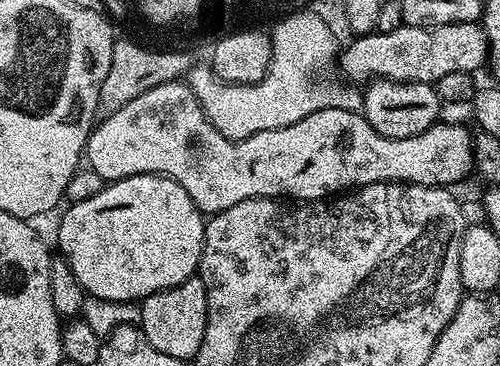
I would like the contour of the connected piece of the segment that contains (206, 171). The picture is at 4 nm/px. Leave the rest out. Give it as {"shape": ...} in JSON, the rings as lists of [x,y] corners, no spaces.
{"shape":[[[172,81],[141,93],[141,97],[133,97],[133,101],[129,101],[129,105],[121,105],[117,113],[102,116],[92,126],[91,136],[87,138],[85,163],[103,181],[134,175],[164,175],[177,181],[177,185],[189,193],[199,211],[212,216],[246,199],[286,197],[291,201],[323,201],[338,196],[344,189],[374,183],[416,183],[447,189],[452,186],[450,183],[459,183],[467,174],[472,174],[475,161],[475,154],[471,152],[472,142],[470,130],[467,132],[461,124],[446,121],[437,122],[425,129],[425,133],[417,133],[413,137],[381,137],[363,114],[343,107],[314,111],[309,113],[309,117],[301,117],[301,121],[281,129],[253,133],[244,139],[227,139],[207,120],[190,86],[183,81]]]}

